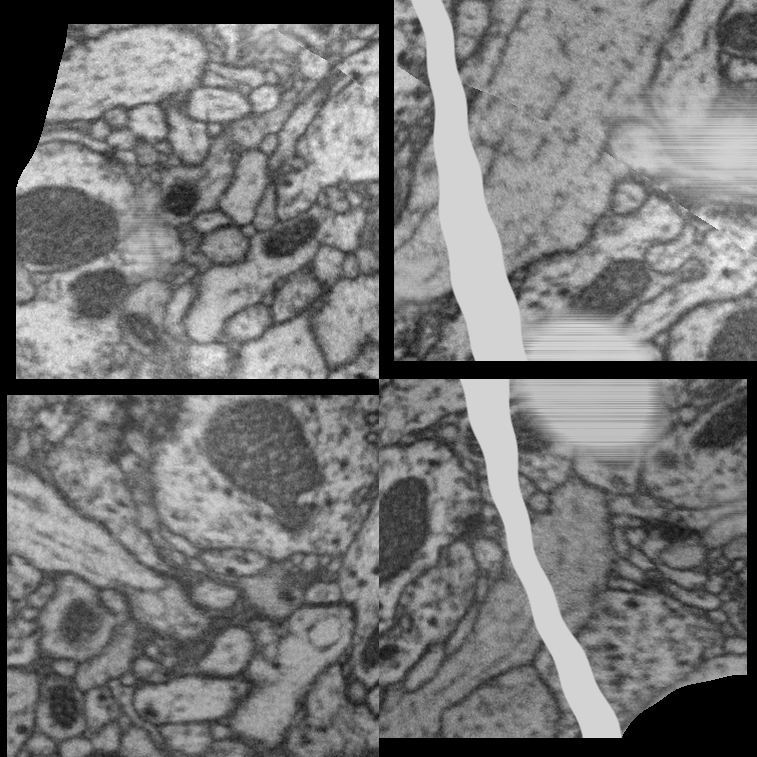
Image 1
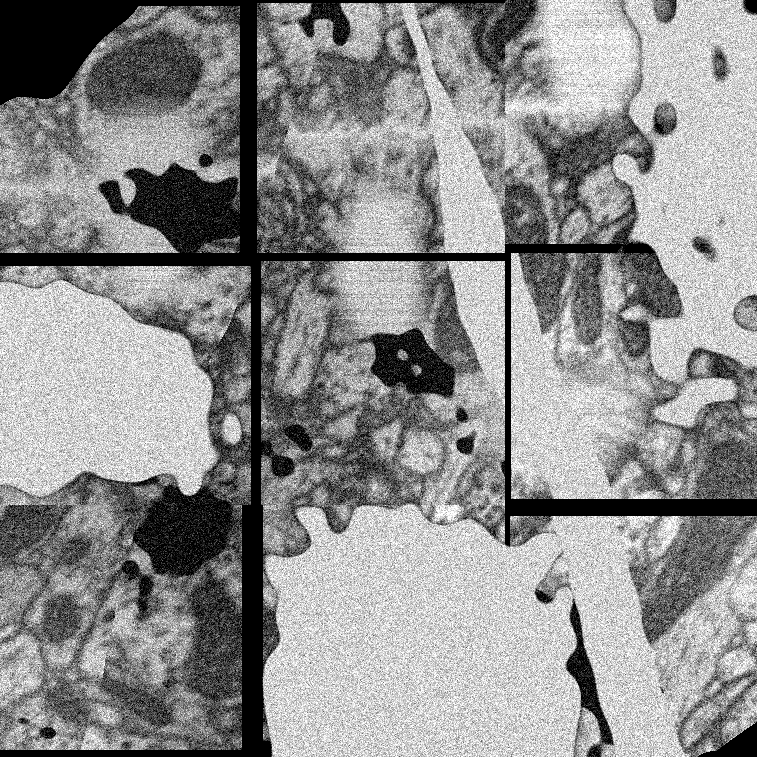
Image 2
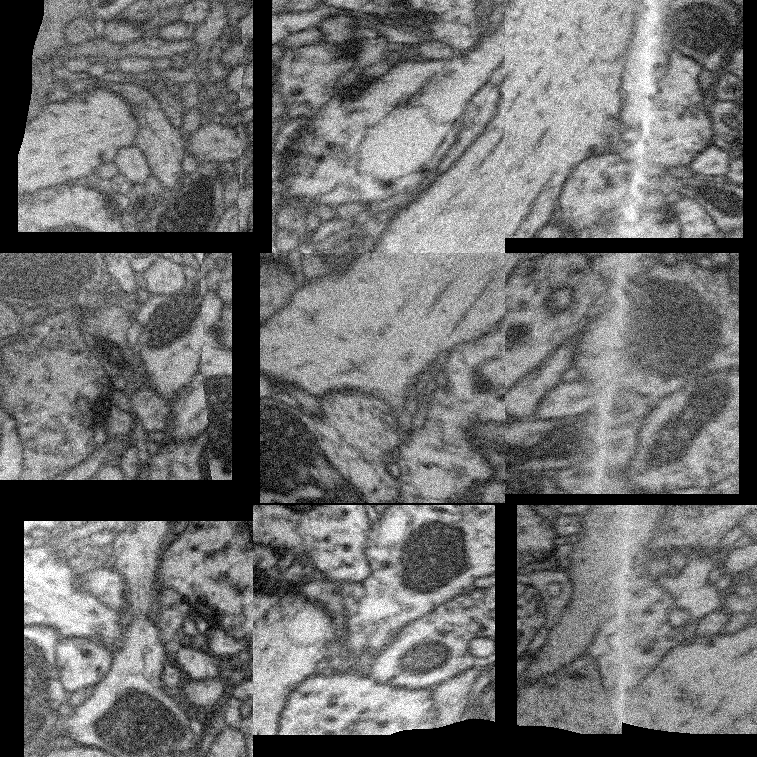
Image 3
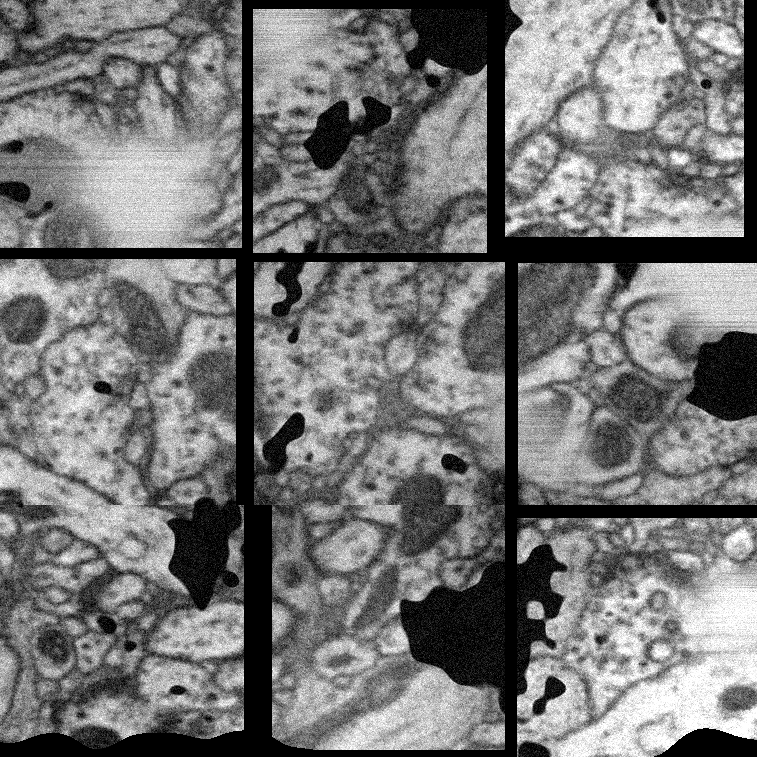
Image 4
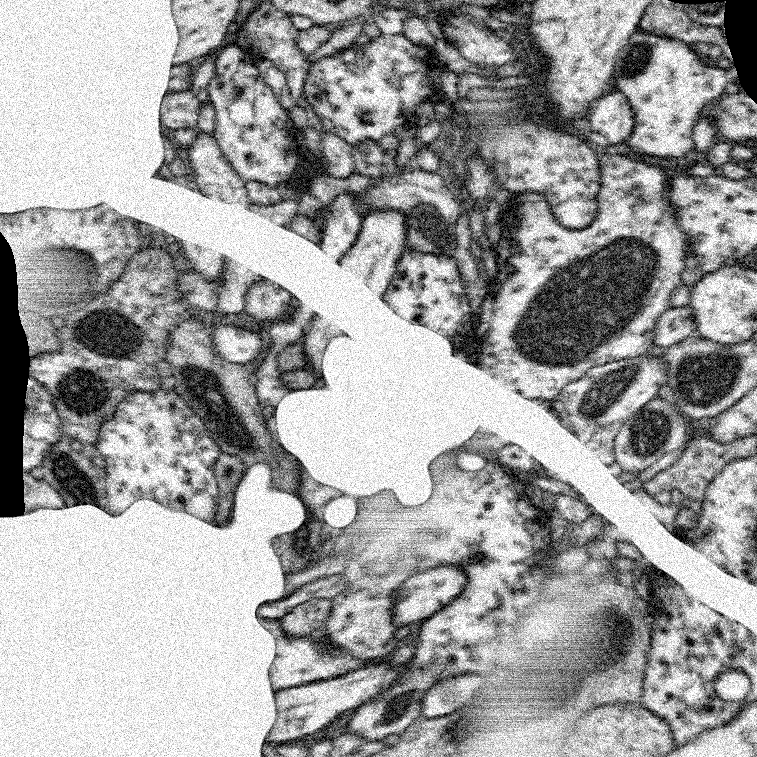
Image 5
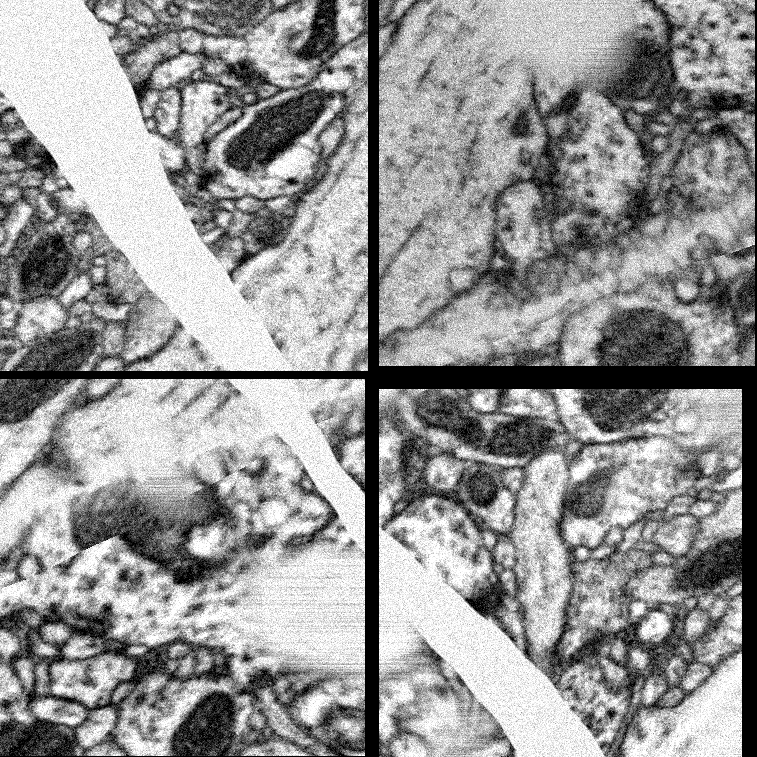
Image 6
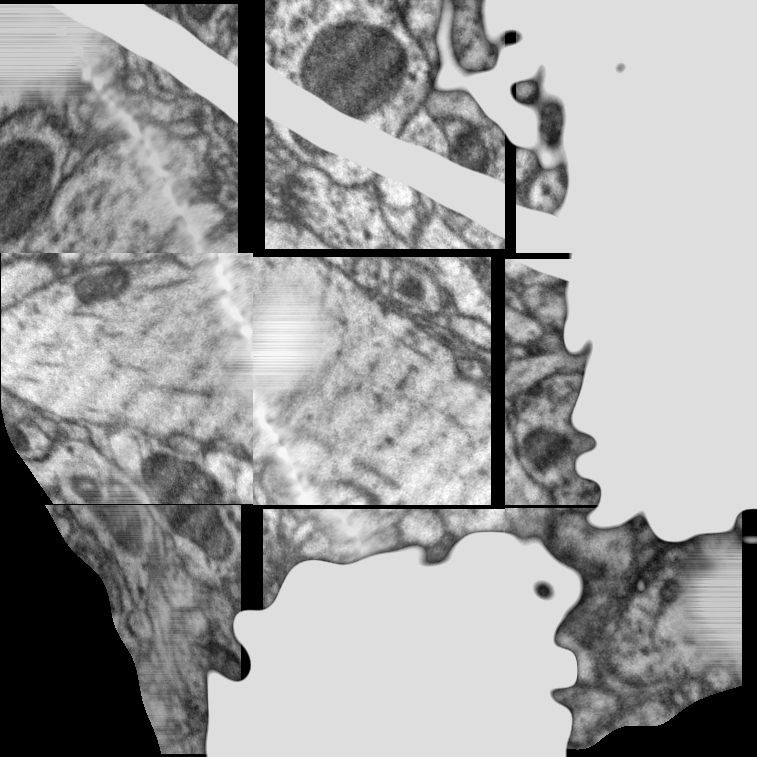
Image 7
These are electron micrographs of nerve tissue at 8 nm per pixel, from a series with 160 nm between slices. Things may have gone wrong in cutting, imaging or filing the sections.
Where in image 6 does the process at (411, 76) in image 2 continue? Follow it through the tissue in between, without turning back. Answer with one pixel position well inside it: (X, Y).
(524, 230)

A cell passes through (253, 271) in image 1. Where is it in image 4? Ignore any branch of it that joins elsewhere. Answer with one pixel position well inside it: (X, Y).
(272, 180)

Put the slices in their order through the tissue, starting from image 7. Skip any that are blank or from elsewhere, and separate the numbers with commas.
7, 6, 3, 1, 4, 5, 2

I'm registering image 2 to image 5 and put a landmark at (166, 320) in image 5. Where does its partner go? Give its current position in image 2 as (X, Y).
(115, 505)

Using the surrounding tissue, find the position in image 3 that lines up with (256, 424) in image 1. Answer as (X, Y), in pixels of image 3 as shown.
(264, 425)

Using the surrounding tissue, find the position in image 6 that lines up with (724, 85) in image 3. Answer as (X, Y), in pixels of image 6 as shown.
(648, 123)

